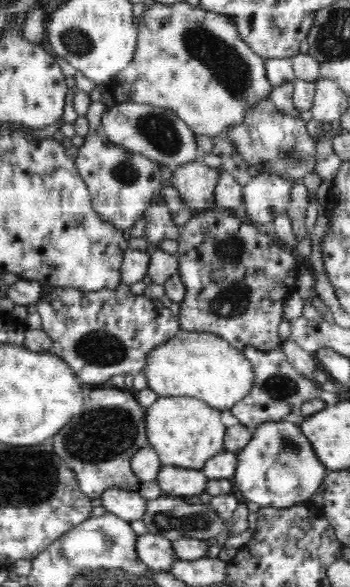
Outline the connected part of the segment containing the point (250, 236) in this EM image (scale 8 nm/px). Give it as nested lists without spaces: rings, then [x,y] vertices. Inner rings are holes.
[[[221,209],[199,211],[180,226],[180,231],[181,235],[177,238],[178,274],[186,289],[185,299],[180,302],[180,327],[188,332],[215,334],[241,351],[245,347],[267,350],[280,345],[277,329],[285,319],[284,301],[297,289],[298,254],[287,248],[279,238],[261,233],[241,214],[233,216]]]

